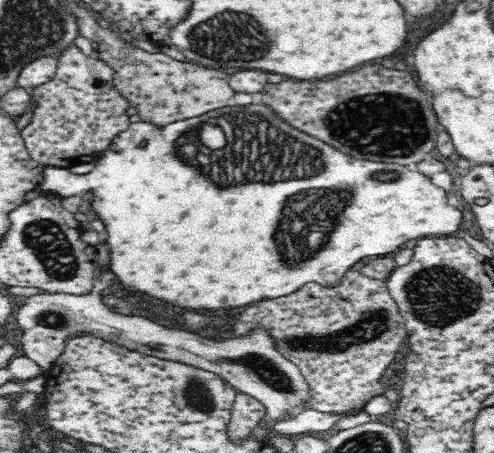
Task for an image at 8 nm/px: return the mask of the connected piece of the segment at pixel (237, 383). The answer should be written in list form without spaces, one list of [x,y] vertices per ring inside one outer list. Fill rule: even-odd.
[[[91,291],[79,295],[43,293],[25,299],[16,315],[16,320],[23,327],[23,335],[19,339],[22,351],[39,366],[41,376],[51,372],[57,359],[65,352],[66,341],[70,337],[93,334],[151,357],[181,361],[218,374],[237,391],[258,399],[266,409],[265,421],[286,421],[308,410],[311,386],[298,367],[278,351],[267,326],[253,326],[246,334],[216,341],[187,331],[165,329],[137,314],[117,313],[103,304],[101,298],[99,292]]]

